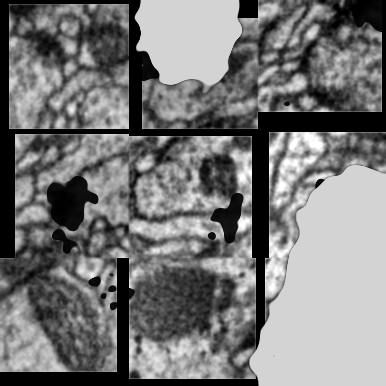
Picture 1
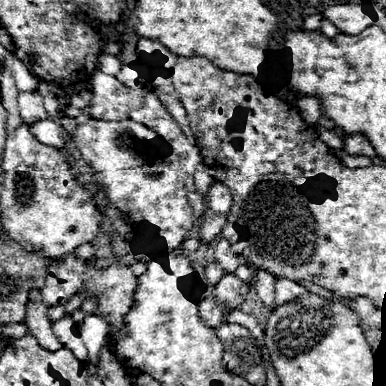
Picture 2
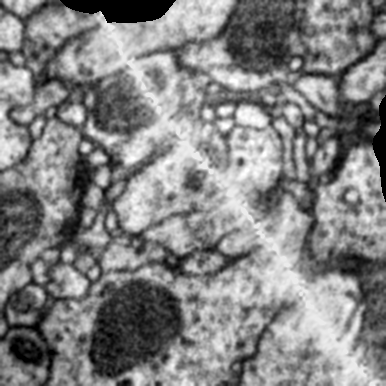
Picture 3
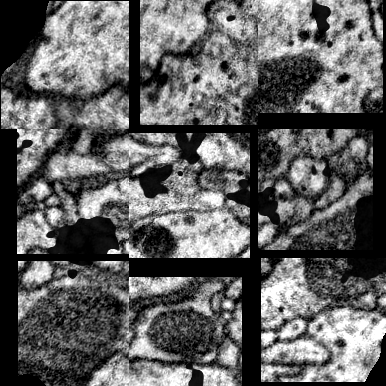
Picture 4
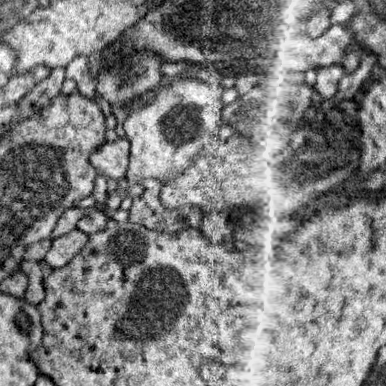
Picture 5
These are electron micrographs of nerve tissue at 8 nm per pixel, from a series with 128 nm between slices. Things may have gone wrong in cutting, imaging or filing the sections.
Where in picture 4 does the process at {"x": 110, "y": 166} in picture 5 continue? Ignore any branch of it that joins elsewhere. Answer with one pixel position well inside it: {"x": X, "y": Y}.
{"x": 191, "y": 331}

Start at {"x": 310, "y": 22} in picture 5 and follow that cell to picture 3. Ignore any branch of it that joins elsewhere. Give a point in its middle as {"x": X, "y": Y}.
{"x": 322, "y": 90}

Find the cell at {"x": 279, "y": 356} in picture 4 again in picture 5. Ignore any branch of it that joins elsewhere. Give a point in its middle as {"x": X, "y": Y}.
{"x": 17, "y": 87}

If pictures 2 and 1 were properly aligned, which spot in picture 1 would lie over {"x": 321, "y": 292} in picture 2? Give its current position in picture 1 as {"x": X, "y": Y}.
{"x": 91, "y": 335}

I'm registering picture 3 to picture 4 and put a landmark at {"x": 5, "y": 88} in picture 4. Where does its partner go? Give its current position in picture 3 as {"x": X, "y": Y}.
{"x": 378, "y": 243}

